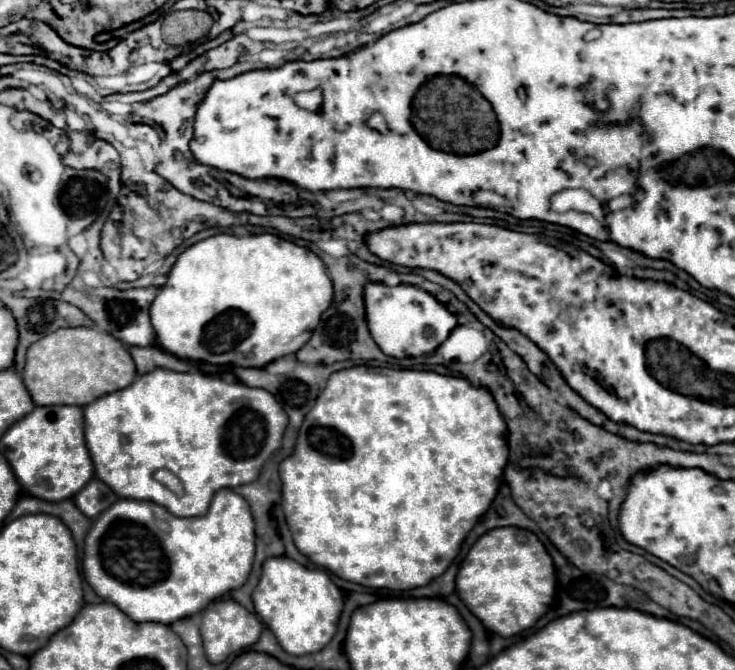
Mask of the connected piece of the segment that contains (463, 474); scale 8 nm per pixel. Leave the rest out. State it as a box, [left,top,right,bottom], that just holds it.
[279,366,509,590]

